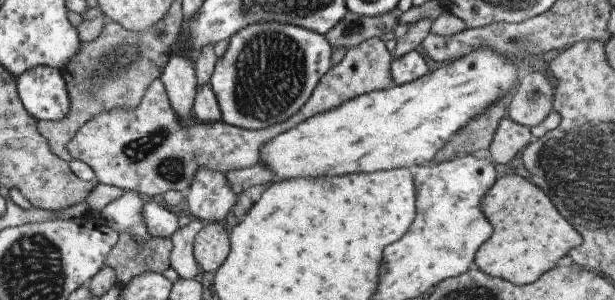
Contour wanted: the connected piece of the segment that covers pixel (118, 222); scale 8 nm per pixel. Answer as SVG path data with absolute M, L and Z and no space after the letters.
M126 190L100 210L99 218L117 234L127 233L133 241L143 245L151 238L142 219L144 204L135 191Z

